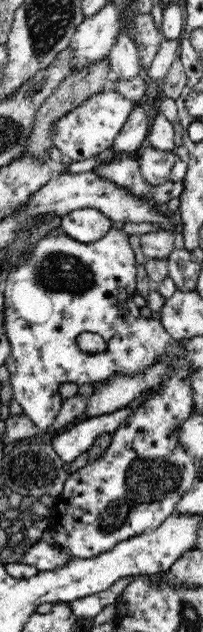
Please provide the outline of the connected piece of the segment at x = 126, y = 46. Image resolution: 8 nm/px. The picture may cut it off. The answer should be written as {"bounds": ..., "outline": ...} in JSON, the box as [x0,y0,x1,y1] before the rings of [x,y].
{"bounds":[108,34,144,82],"outline":[[[125,34],[119,35],[119,39],[111,48],[108,58],[110,59],[111,77],[115,81],[127,82],[144,75],[139,61],[139,50]]]}

